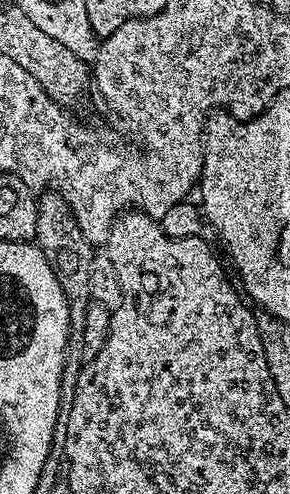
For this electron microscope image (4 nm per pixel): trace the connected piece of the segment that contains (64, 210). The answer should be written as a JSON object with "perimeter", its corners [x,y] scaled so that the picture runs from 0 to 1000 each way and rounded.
{"perimeter":[[[152,385],[131,397],[134,429],[128,431],[128,472],[117,490],[155,512],[210,585],[224,593],[224,609],[238,617],[238,690],[231,709],[248,721],[272,721],[293,676],[293,626],[321,611],[307,593],[307,536],[321,536],[331,510],[321,496],[279,472],[279,455],[266,455],[266,439],[245,429],[245,419],[200,387]]]}

